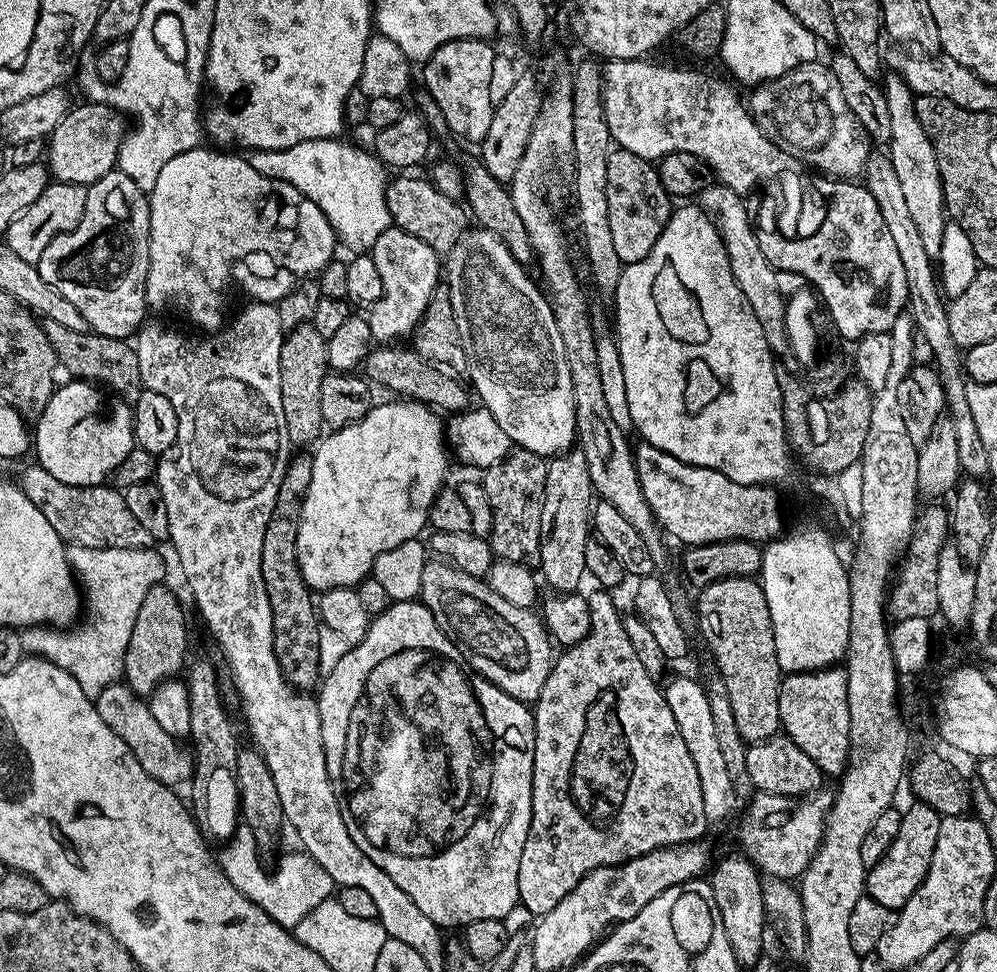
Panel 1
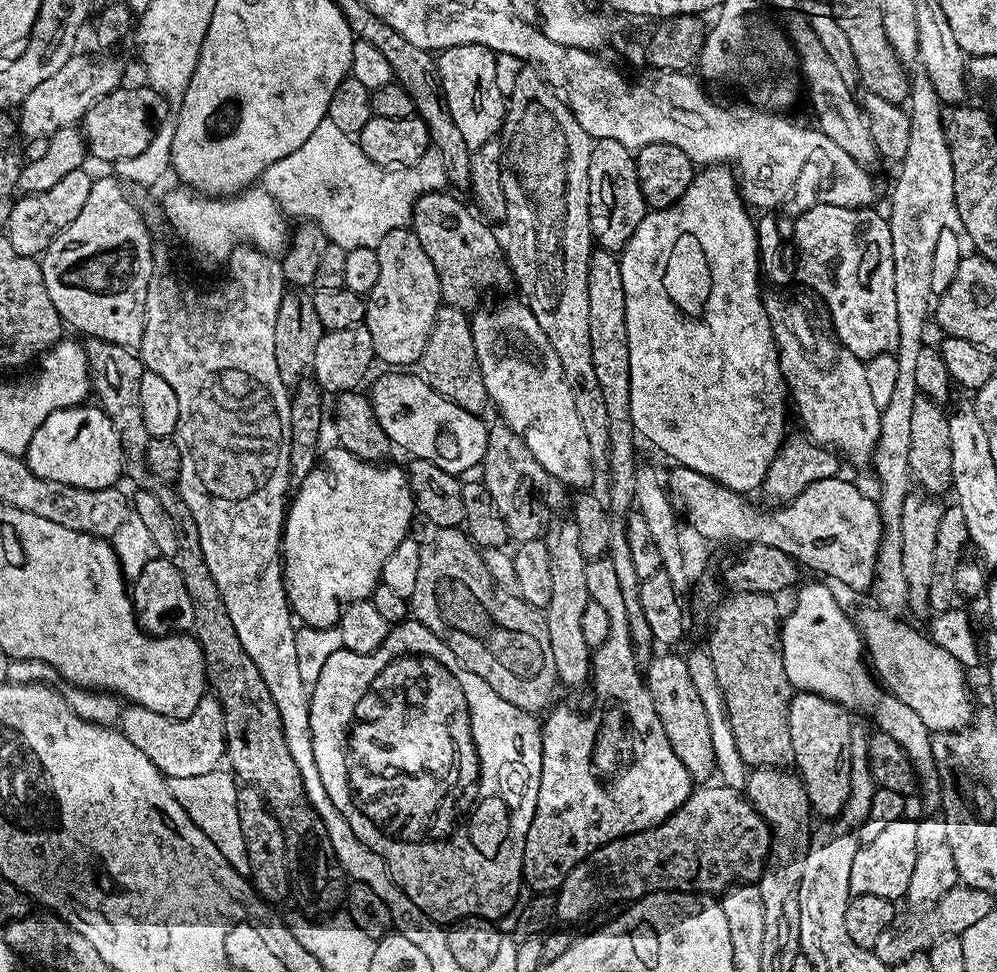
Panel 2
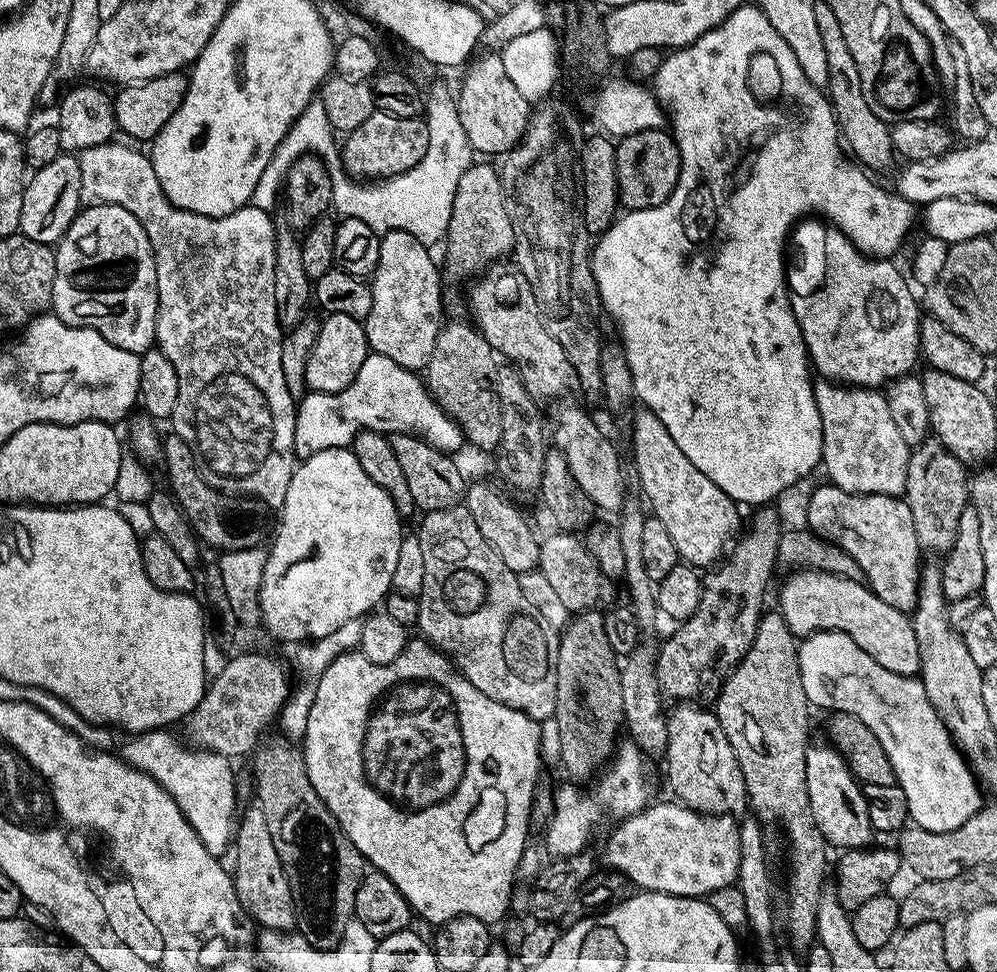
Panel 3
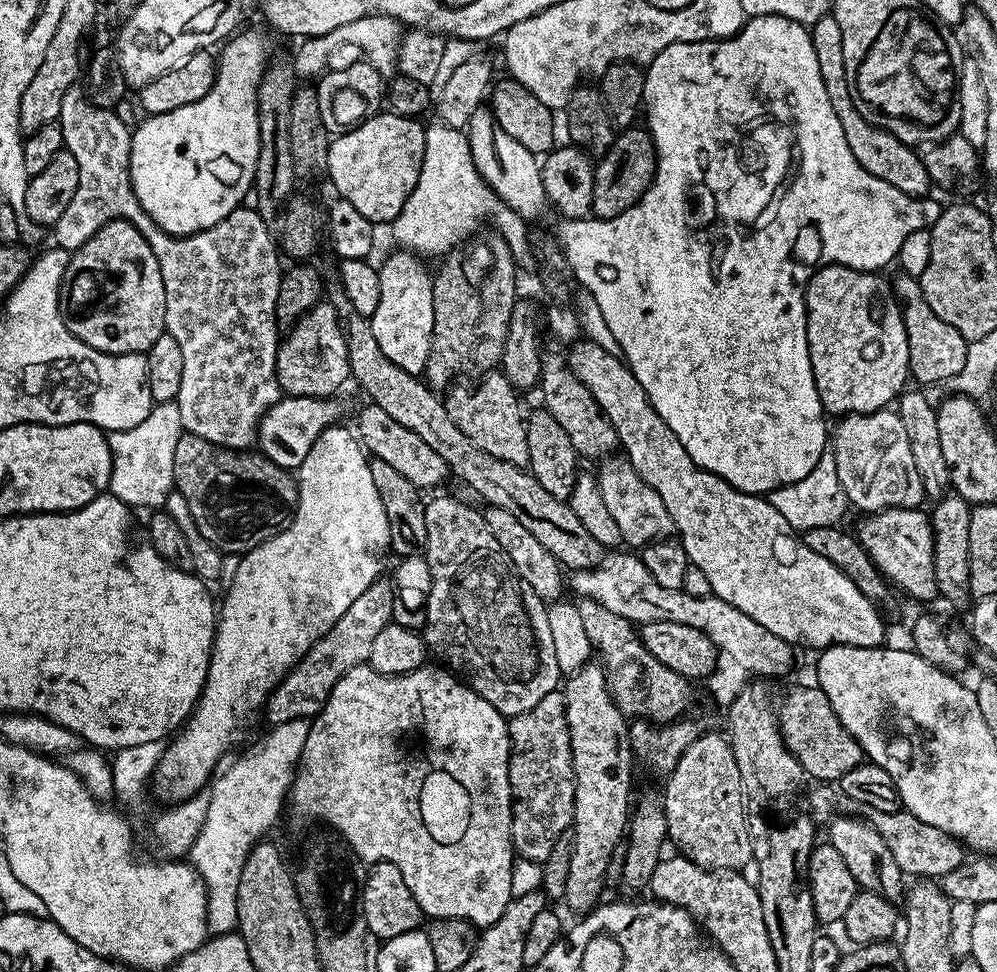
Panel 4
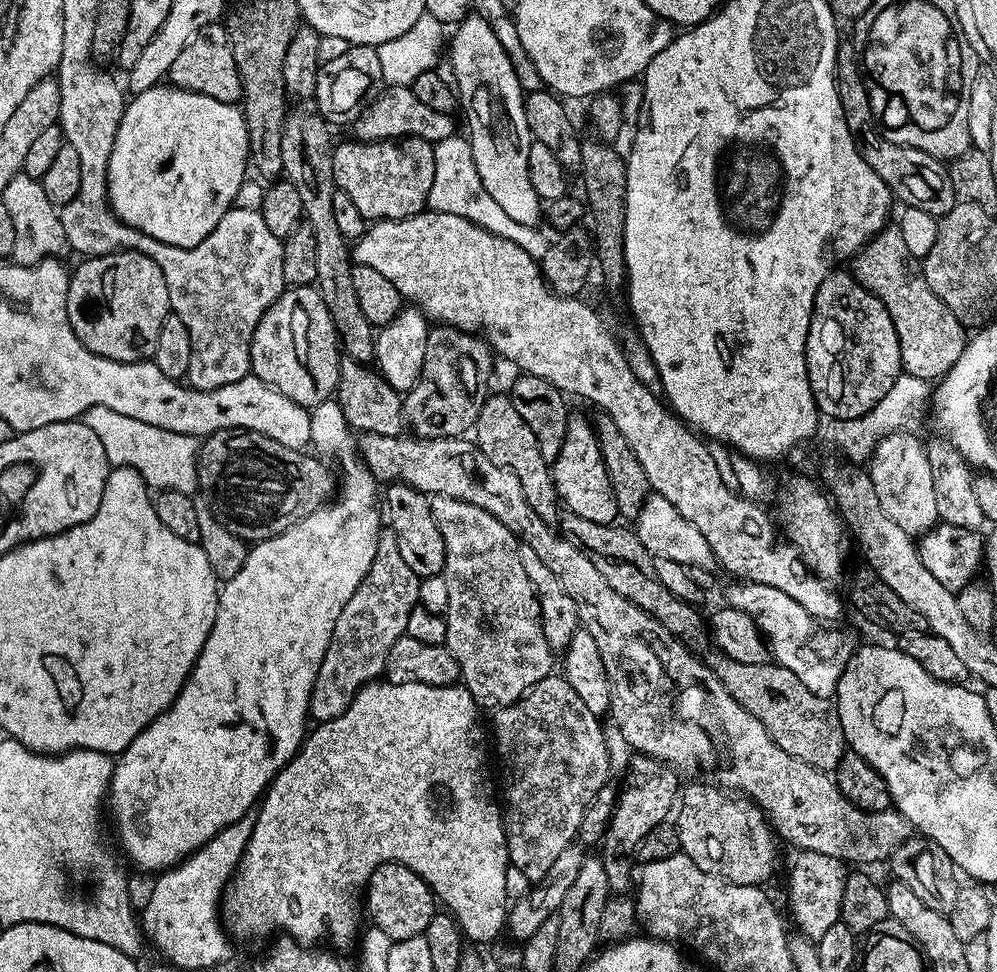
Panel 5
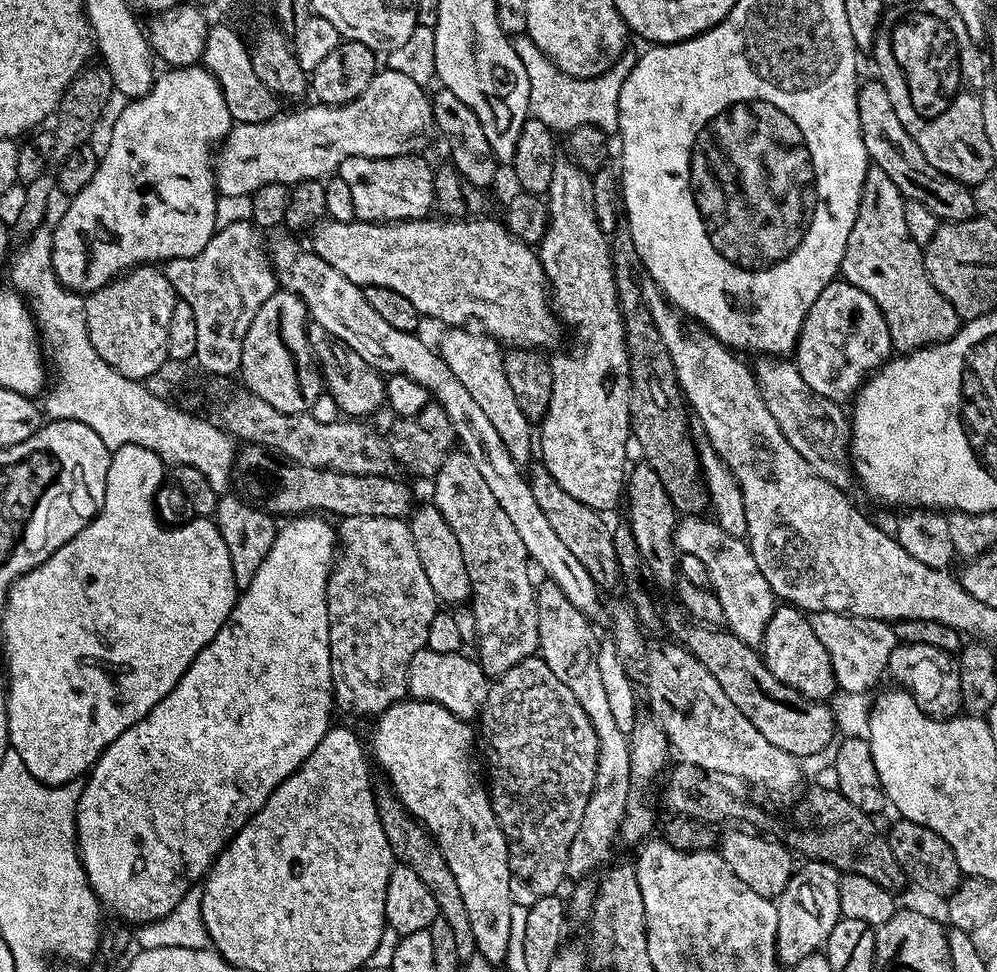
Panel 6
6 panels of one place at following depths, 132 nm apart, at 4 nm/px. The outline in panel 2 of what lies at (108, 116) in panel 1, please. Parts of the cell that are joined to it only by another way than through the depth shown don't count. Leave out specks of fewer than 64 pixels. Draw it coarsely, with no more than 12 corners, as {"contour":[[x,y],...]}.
{"contour":[[115,88],[82,121],[91,155],[150,146],[170,111],[152,88]]}

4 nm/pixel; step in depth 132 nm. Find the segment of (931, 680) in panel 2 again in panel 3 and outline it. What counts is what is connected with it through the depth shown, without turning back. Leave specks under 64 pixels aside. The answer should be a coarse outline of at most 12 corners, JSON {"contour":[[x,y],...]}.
{"contour":[[793,571],[778,611],[792,633],[841,632],[878,666],[916,676],[911,619],[867,583]]}

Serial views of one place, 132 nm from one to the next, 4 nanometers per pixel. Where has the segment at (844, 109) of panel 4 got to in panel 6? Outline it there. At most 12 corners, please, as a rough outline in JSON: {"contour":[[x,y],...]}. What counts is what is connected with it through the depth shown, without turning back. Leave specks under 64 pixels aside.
{"contour":[[883,82],[855,95],[869,161],[940,222],[973,219],[972,188],[930,166]]}

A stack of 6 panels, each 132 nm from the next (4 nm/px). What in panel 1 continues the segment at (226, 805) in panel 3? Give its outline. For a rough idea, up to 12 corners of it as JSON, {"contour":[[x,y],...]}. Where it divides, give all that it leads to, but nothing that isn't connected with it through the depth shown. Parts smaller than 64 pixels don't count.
{"contour":[[239,825],[217,863],[248,900],[295,929],[335,893],[303,850],[270,876],[253,831]]}

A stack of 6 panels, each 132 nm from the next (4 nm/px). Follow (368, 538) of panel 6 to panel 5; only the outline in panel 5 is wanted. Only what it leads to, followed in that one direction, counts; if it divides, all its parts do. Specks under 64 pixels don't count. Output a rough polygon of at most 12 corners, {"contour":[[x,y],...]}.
{"contour":[[381,531],[334,622],[309,717],[338,718],[385,675],[421,577]]}

